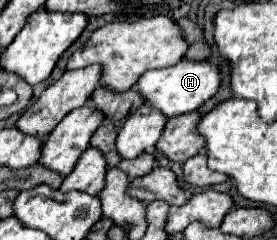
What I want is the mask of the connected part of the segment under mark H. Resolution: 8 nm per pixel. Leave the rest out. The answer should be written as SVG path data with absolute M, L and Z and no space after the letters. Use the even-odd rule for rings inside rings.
M181 60L179 64L145 72L139 78L139 84L135 84L137 92L141 96L145 96L145 100L151 106L159 108L169 118L199 110L209 98L215 96L215 92L219 90L219 86L221 86L221 70L219 70L219 66L215 66L215 64L207 62L207 60L205 62Z

